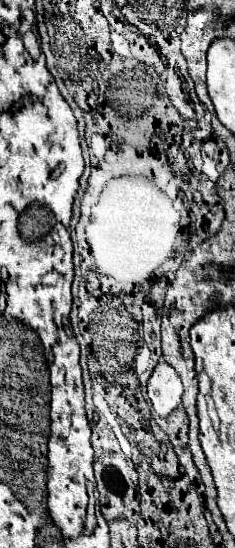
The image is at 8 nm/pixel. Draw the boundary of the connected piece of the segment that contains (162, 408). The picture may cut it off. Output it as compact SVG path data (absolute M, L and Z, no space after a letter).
M158 362L148 380L148 396L156 416L164 418L172 414L182 400L182 382L176 370L172 370L168 364Z

